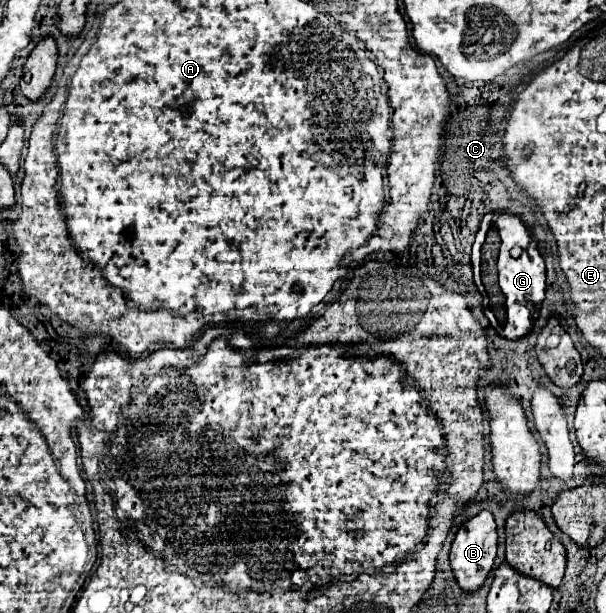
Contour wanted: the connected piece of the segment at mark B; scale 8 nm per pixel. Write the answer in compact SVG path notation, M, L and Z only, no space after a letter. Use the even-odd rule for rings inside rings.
M490 511L478 513L474 519L466 521L458 529L456 539L452 543L452 549L450 549L450 565L452 565L452 571L454 571L454 577L456 577L458 585L464 591L474 593L486 583L486 579L490 575L490 569L494 565L494 559L496 559L496 545L498 545L496 523L494 523L494 517L492 517Z

